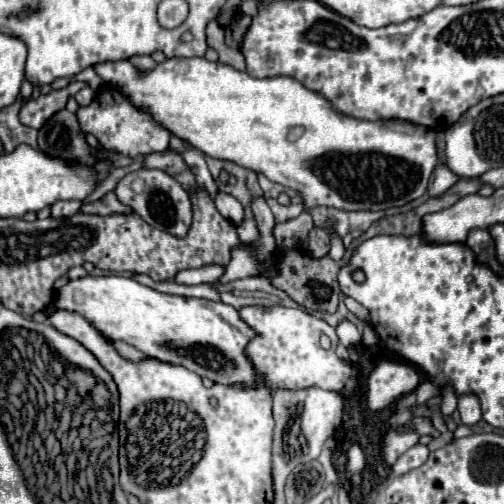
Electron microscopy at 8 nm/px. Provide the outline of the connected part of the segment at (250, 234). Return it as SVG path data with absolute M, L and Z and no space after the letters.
M254 219L242 221L242 223L238 225L238 231L240 231L240 239L242 239L244 243L252 243L252 241L256 241L256 239L260 237L260 231L258 231L258 225L256 225Z

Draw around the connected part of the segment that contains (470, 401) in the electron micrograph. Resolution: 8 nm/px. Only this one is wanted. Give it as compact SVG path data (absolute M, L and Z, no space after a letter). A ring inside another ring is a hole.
M464 393L458 397L458 411L460 411L460 419L464 425L474 425L482 419L480 413L480 401L474 393Z

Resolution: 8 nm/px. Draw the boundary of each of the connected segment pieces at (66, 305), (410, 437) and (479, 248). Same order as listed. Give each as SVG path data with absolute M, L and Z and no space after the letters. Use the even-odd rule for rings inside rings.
M84 275L62 285L56 291L54 305L82 315L108 341L126 341L152 359L182 365L212 383L244 383L246 387L260 383L258 373L244 355L252 329L226 303L160 293L122 275Z
M396 429L388 431L382 443L382 457L384 461L392 467L396 463L396 459L406 453L410 447L414 447L418 443L418 435L416 433L398 433Z
M474 229L468 239L466 239L466 245L474 251L476 255L476 261L478 263L484 263L484 265L490 265L496 261L496 253L494 253L494 239L488 231L484 229Z

